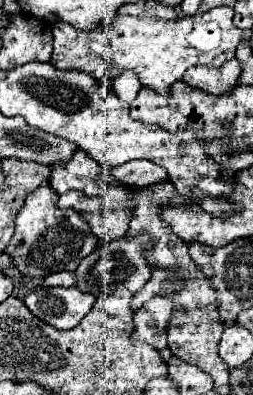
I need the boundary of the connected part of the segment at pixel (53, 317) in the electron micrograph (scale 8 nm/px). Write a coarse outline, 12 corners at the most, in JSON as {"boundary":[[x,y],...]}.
{"boundary":[[37,287],[23,303],[55,329],[73,329],[95,297],[77,287]]}

